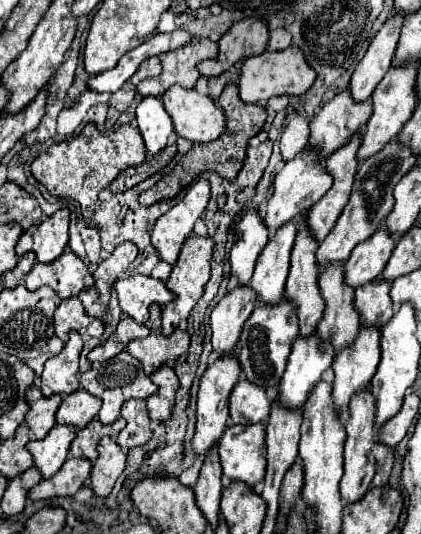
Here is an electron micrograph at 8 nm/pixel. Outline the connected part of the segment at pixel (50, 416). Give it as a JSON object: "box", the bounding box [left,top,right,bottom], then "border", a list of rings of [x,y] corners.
{"box":[25,387,61,439],"border":[[[29,387],[27,403],[29,403],[29,413],[25,417],[25,423],[29,425],[35,439],[43,439],[51,431],[51,427],[55,427],[55,413],[61,403],[61,397],[59,395],[43,397],[37,387]]]}

